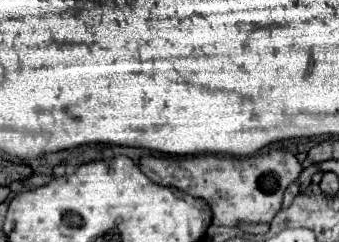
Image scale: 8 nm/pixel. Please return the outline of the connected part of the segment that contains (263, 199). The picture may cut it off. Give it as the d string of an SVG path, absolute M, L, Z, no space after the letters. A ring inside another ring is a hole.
M273 150L269 154L257 154L249 158L231 158L231 156L193 156L193 158L153 158L145 156L139 162L141 170L161 186L175 186L195 198L207 200L207 204L213 210L213 224L215 226L235 226L237 222L271 222L273 216L281 208L281 198L285 188L297 180L303 166L297 162L297 158L289 152Z

